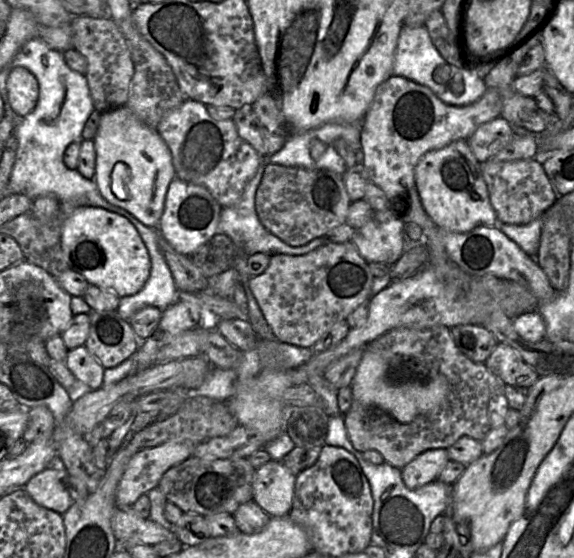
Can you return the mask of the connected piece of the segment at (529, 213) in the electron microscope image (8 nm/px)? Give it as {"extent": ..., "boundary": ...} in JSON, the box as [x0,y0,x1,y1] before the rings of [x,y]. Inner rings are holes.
{"extent":[481,159,558,224],"boundary":[[[490,159],[481,163],[481,172],[499,224],[528,224],[542,216],[558,198],[545,173],[542,159],[506,162],[491,161]]]}

